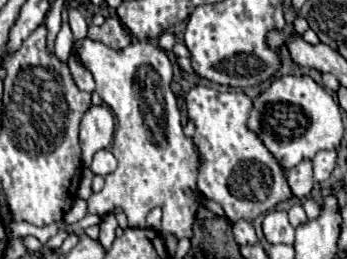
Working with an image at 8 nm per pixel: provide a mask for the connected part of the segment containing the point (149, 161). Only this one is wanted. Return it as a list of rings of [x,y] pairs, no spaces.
[[[81,38],[73,42],[73,52],[81,66],[85,66],[97,84],[97,94],[101,100],[113,110],[117,126],[113,136],[113,156],[119,160],[119,168],[105,176],[105,188],[99,194],[91,194],[87,204],[89,212],[97,216],[109,214],[113,208],[121,208],[131,228],[143,228],[145,216],[153,206],[163,208],[163,220],[161,220],[161,234],[173,234],[177,240],[191,238],[191,224],[197,214],[197,202],[187,194],[187,188],[197,188],[197,150],[191,138],[185,138],[183,126],[181,126],[181,114],[177,108],[175,94],[171,92],[171,78],[173,78],[173,66],[167,58],[167,54],[151,46],[149,42],[131,42],[123,50],[113,50],[101,42]]]

